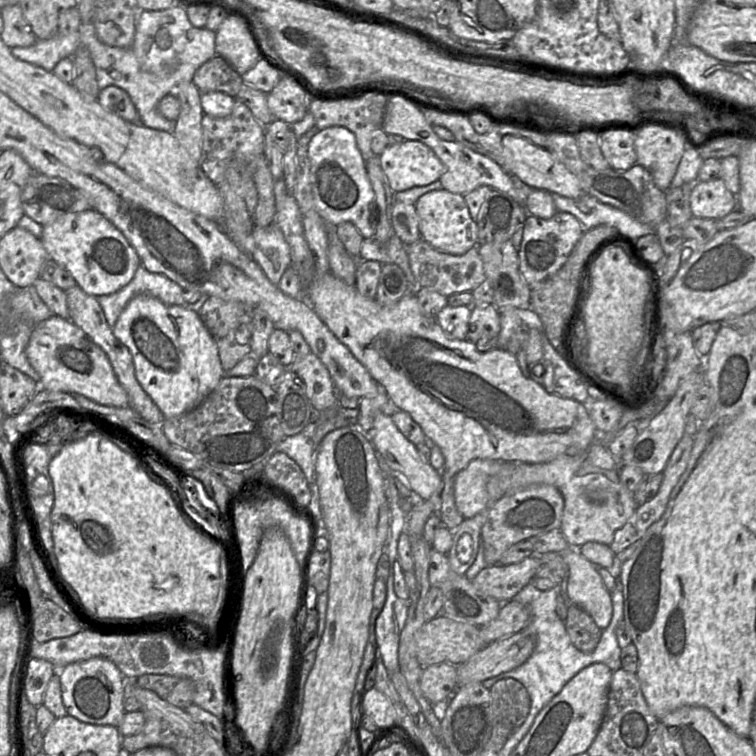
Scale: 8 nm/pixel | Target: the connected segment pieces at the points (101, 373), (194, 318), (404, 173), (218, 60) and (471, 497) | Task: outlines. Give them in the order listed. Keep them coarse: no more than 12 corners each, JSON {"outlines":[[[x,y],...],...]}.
{"outlines":[[[53,315],[26,355],[46,390],[128,407],[106,354]],[[140,294],[112,328],[164,418],[224,377],[198,313]],[[416,140],[378,159],[394,192],[431,184],[445,170]],[[217,54],[195,71],[201,93],[234,98],[241,75]],[[475,459],[455,475],[464,519],[487,508],[486,484],[502,462]]]}

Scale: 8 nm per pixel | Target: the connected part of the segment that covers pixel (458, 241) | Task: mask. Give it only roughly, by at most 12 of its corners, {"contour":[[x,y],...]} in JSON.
{"contour":[[445,189],[414,204],[421,238],[463,255],[478,245],[464,196]]}

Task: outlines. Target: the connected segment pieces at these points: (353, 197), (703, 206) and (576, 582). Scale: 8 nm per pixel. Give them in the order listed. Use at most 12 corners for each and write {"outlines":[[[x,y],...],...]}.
{"outlines":[[[355,135],[311,138],[314,207],[334,227],[375,234],[375,193]],[[721,178],[692,185],[693,217],[719,220],[738,206]],[[578,549],[561,554],[568,596],[604,630],[613,605],[598,567]]]}

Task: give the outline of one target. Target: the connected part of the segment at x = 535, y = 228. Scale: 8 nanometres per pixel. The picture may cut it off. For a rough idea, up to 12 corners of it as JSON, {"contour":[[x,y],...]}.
{"contour":[[557,211],[528,215],[518,249],[529,286],[556,273],[582,234]]}

